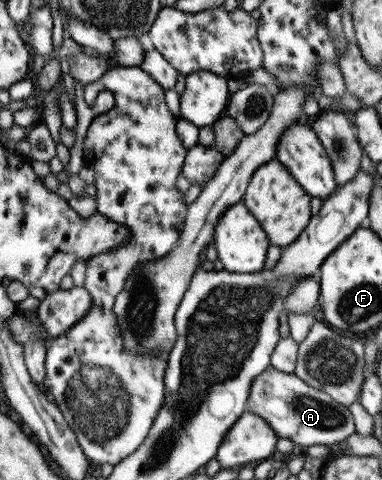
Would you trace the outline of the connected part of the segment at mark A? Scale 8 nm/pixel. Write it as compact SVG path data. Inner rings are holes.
M270 366L252 379L245 405L246 410L266 421L277 438L291 440L300 450L312 445L330 446L355 432L347 406L308 386L293 372L283 373Z

